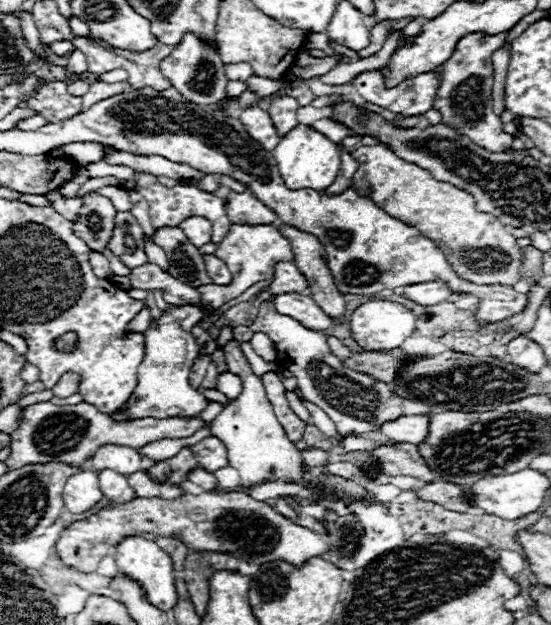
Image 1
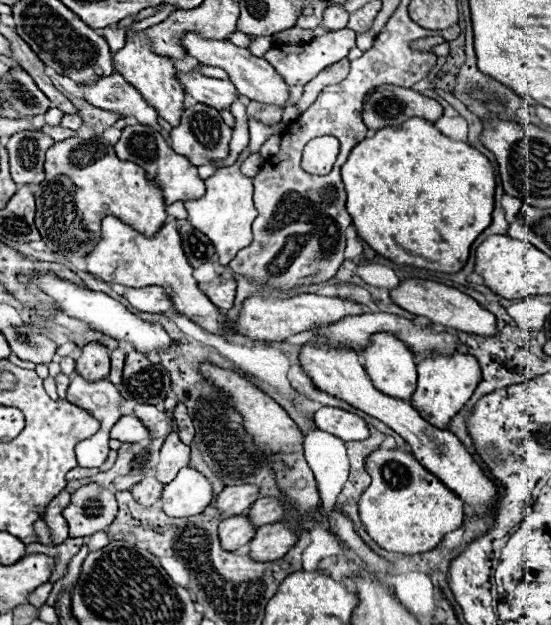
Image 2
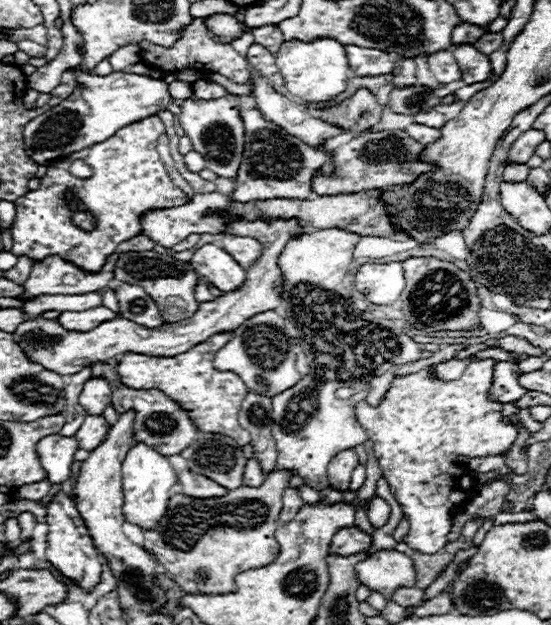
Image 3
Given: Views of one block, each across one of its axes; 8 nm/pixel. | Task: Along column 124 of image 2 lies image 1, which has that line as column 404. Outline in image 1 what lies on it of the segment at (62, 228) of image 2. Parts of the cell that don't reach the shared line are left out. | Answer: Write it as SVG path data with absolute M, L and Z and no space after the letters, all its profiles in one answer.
M362 146L352 156L366 156L352 178L352 188L366 194L390 216L418 228L438 248L442 248L448 264L460 278L474 284L506 284L514 286L520 280L520 266L524 252L516 244L516 238L504 230L504 224L490 214L478 212L474 196L458 190L448 182L432 178L432 174L416 164L404 162L388 146Z

